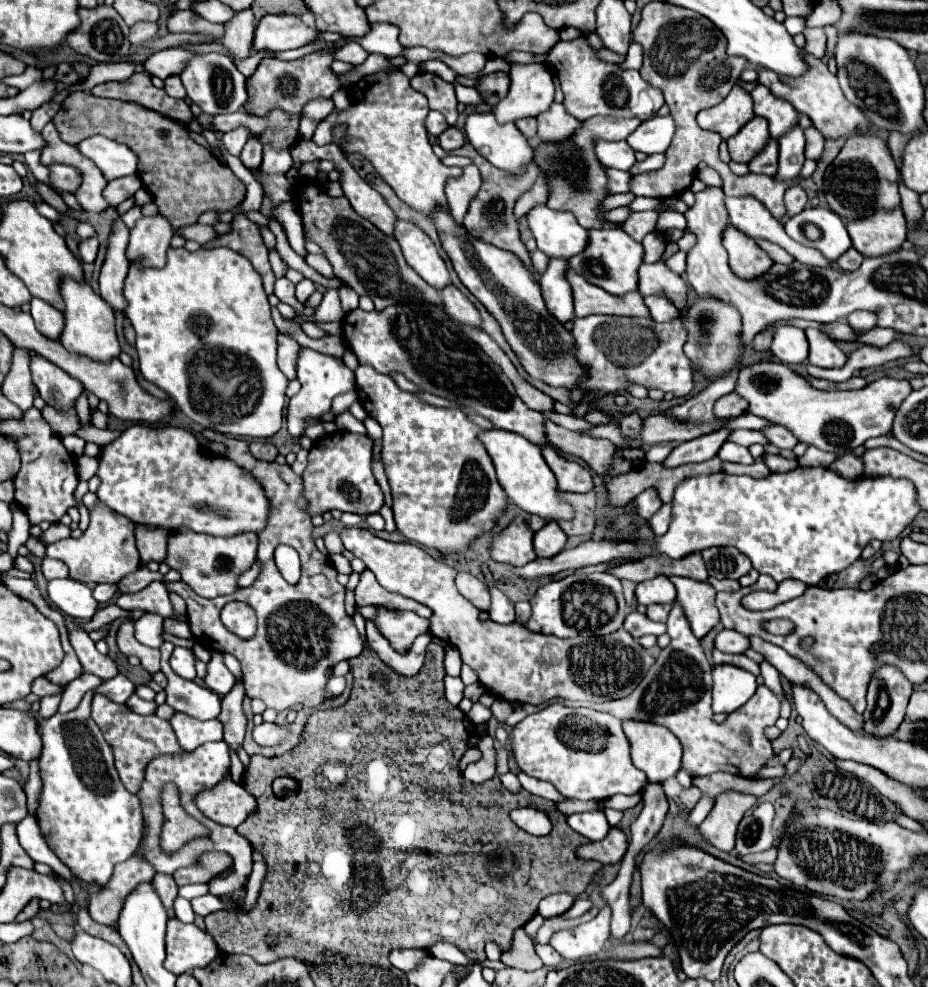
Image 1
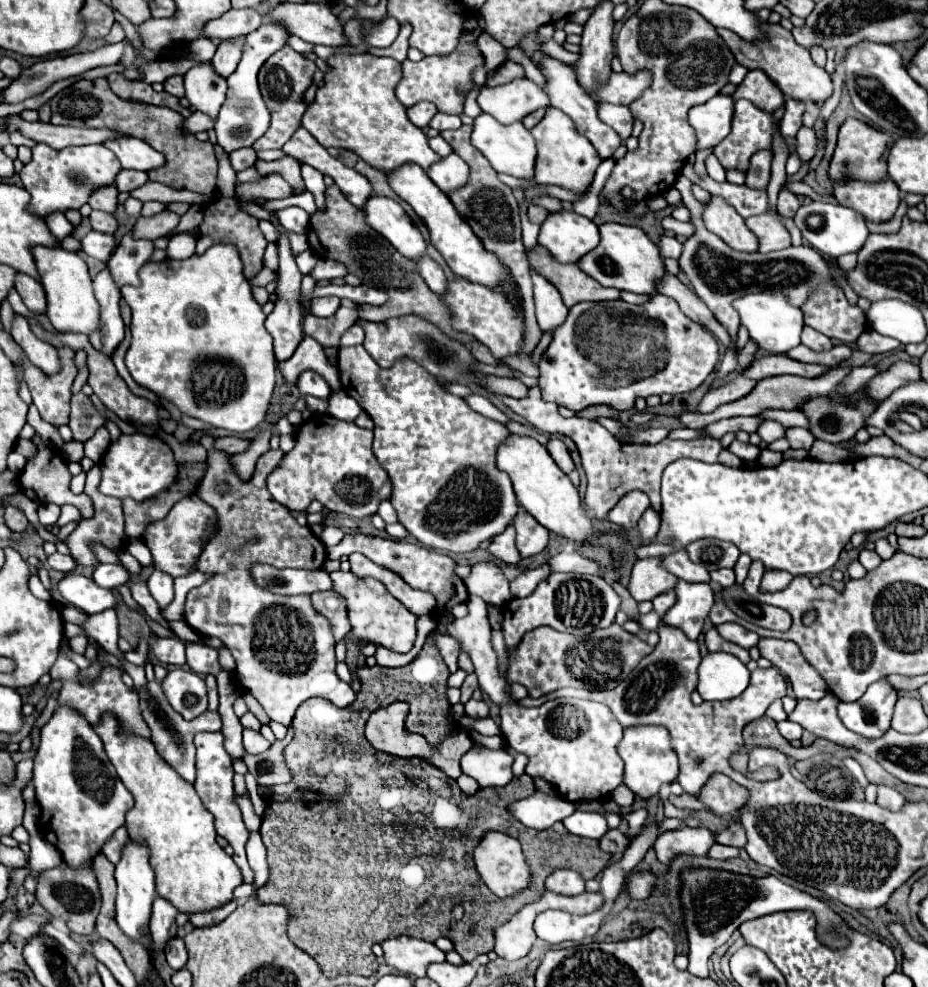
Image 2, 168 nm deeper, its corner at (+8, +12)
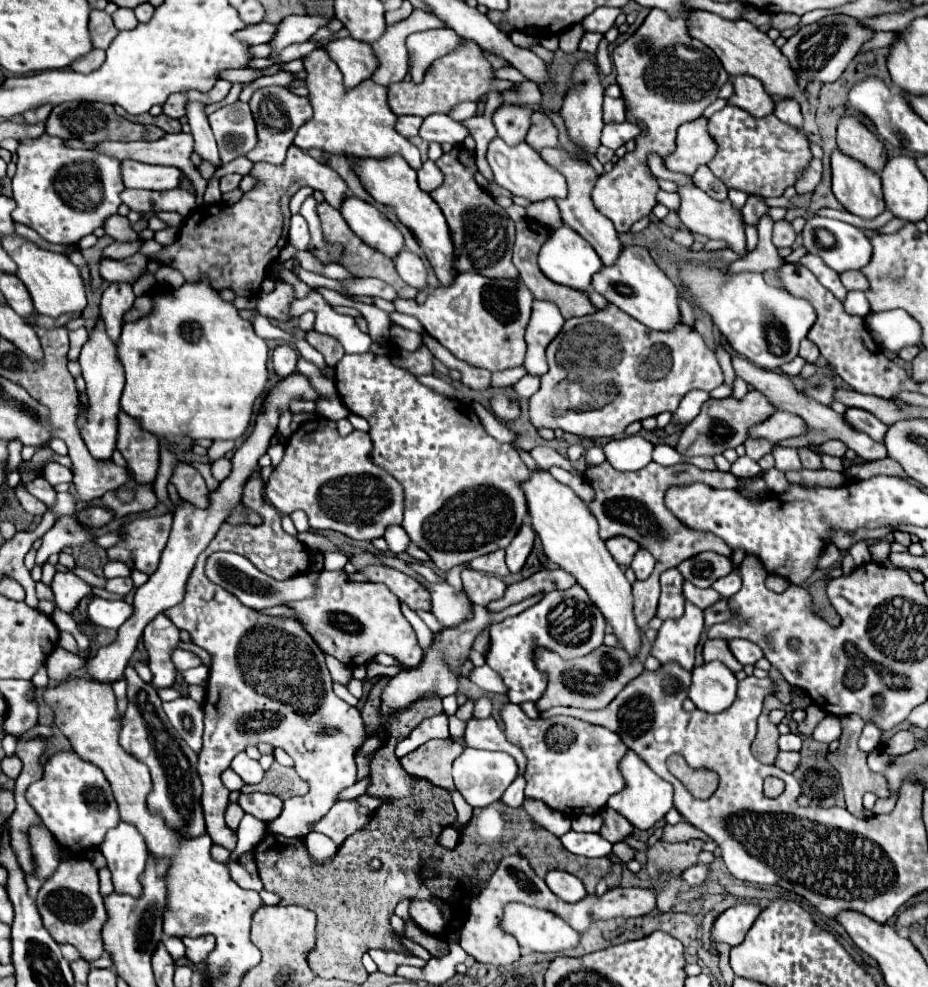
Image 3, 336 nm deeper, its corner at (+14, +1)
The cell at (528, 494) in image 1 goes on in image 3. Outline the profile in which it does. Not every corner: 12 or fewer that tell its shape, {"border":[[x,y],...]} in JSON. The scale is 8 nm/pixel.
{"border":[[547,469],[521,483],[545,555],[635,657],[631,583],[597,521]]}

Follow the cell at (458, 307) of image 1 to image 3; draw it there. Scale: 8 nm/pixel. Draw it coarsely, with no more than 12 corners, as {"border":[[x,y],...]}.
{"border":[[415,253],[395,257],[399,277],[417,291],[427,287],[427,269]]}

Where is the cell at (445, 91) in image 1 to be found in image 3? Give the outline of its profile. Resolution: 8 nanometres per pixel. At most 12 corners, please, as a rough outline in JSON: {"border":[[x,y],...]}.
{"border":[[461,39],[421,83],[389,85],[395,115],[447,115],[515,85]]}

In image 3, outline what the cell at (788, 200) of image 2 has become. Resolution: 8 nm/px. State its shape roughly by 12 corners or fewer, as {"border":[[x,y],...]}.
{"border":[[789,221],[773,227],[773,245],[791,247],[797,239]]}

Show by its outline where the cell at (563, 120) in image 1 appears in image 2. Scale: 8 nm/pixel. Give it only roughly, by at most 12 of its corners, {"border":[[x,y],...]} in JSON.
{"border":[[557,108],[531,130],[533,184],[585,194],[601,158]]}

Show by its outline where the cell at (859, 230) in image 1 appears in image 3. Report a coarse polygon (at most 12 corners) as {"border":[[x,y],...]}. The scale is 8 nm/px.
{"border":[[837,149],[831,189],[857,217],[885,211],[879,175]]}

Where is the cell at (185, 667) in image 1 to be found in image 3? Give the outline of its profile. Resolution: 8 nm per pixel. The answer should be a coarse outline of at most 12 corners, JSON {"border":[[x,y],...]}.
{"border":[[159,613],[143,631],[155,687],[175,683],[179,629]]}

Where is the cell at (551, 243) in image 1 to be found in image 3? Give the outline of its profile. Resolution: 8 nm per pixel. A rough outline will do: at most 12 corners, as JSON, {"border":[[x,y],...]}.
{"border":[[569,227],[555,229],[539,267],[555,283],[587,291],[603,263]]}

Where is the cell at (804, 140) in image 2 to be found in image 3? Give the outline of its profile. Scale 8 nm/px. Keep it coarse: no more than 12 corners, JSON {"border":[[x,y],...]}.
{"border":[[813,157],[795,183],[797,193],[811,193],[821,179],[821,159]]}

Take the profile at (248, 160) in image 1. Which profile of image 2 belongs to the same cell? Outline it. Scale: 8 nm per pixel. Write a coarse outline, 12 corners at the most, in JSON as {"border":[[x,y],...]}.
{"border":[[253,148],[231,152],[229,162],[235,172],[253,166]]}

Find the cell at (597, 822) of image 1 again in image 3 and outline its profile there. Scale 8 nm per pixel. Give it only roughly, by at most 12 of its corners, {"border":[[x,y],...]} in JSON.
{"border":[[599,833],[561,837],[567,851],[583,857],[605,857],[611,843]]}

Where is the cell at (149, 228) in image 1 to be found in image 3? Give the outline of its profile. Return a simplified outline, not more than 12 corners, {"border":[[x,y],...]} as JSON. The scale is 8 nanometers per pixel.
{"border":[[109,283],[101,317],[113,341],[135,301],[131,283]]}

